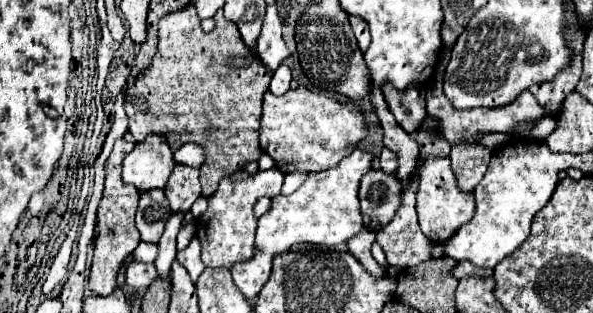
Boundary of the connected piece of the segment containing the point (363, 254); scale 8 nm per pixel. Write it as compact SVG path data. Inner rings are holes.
M365 229L365 231L361 231L361 235L355 235L353 239L349 239L349 245L347 245L347 247L349 247L349 251L353 253L353 257L365 267L367 273L373 273L373 277L383 279L383 277L389 275L389 269L383 267L383 265L379 265L379 263L373 259L373 255L371 255L371 245L373 245L373 241L375 241L375 231Z

